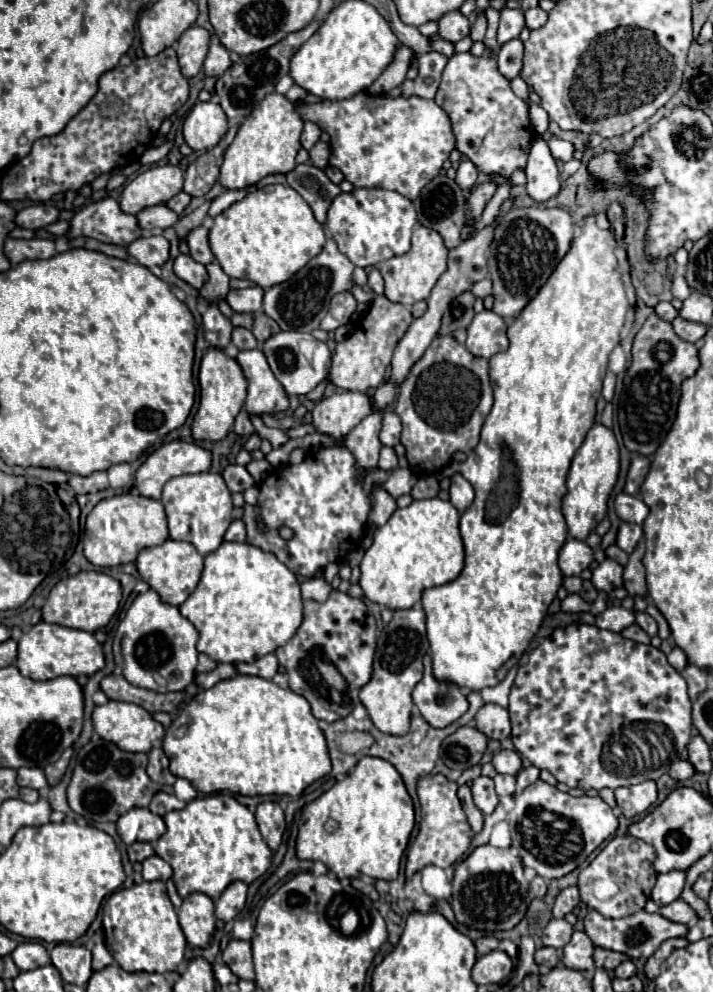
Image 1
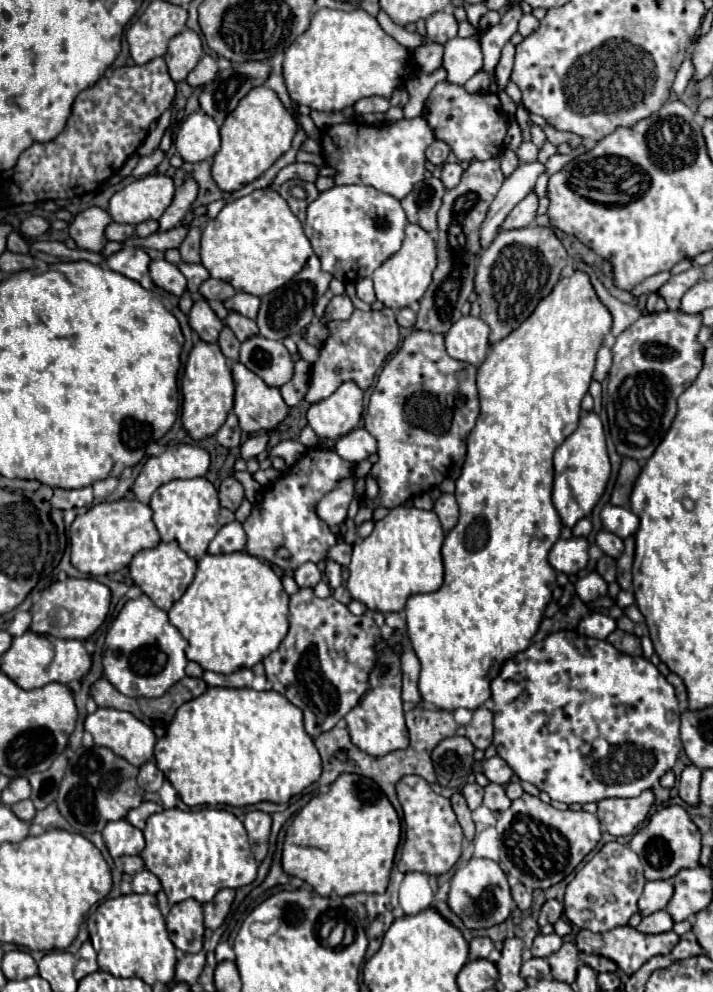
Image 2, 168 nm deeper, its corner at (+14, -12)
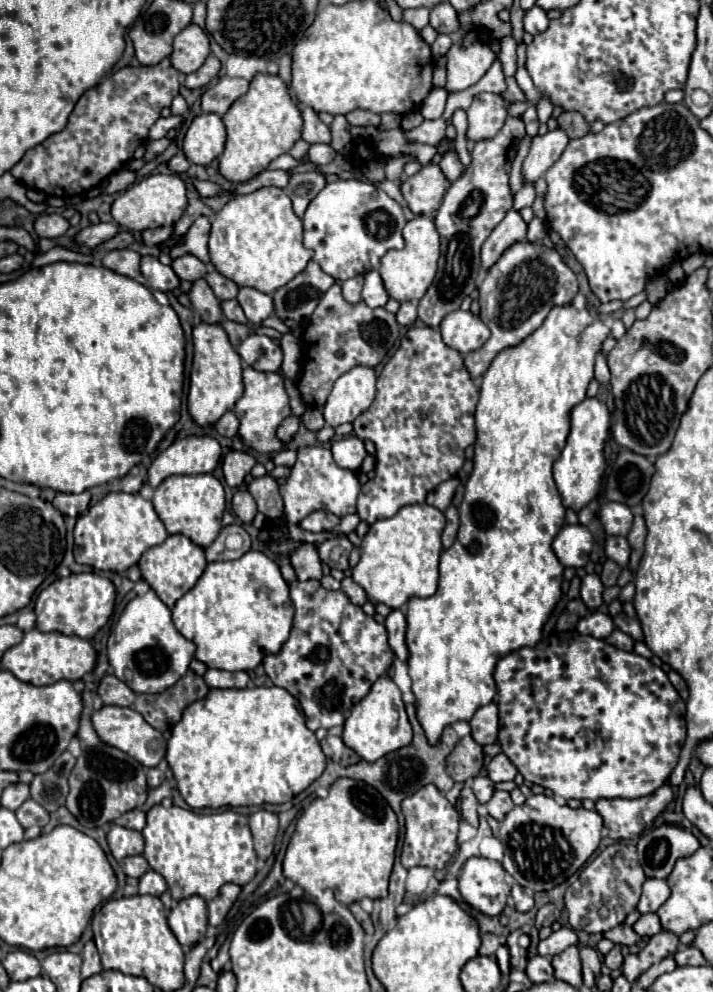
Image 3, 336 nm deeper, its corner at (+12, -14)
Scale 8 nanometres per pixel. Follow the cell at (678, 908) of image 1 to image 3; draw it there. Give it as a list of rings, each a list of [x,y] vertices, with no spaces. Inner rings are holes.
[[[642,914],[640,920],[632,926],[636,934],[640,936],[654,936],[658,932],[662,932],[662,924],[660,924],[660,918],[656,914]]]

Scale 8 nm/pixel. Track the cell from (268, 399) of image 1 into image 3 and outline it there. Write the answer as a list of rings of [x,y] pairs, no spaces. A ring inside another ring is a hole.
[[[244,368],[244,394],[234,406],[234,414],[240,420],[238,434],[242,436],[244,444],[258,450],[258,452],[278,452],[284,442],[276,438],[278,424],[290,416],[288,394],[284,390],[282,376],[276,372],[258,372],[254,368]]]

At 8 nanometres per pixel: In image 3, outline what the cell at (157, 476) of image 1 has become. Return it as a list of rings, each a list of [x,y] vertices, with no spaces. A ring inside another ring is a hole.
[[[188,436],[176,440],[150,464],[146,482],[156,488],[172,474],[210,474],[216,468],[220,454],[220,444],[210,436]]]

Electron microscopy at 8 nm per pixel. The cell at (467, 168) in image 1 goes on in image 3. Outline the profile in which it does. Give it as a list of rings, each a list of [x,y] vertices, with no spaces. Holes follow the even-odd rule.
[[[448,152],[448,154],[444,154],[442,156],[442,162],[440,162],[440,170],[444,172],[444,176],[450,180],[450,182],[454,182],[460,174],[462,174],[462,162],[458,160],[458,156],[456,156],[456,152]]]

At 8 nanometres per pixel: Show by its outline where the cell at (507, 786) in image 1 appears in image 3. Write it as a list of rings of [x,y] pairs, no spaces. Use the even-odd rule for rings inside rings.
[[[496,790],[494,796],[490,798],[490,802],[486,804],[490,816],[494,816],[496,820],[502,820],[512,808],[514,808],[514,802],[510,798],[508,792],[502,792],[502,790]]]

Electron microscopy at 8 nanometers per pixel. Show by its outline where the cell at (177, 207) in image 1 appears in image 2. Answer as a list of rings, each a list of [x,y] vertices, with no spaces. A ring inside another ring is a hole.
[[[148,220],[148,222],[138,224],[138,226],[134,228],[134,234],[136,234],[136,236],[140,236],[140,238],[146,238],[146,236],[154,234],[156,230],[158,230],[158,222],[156,222],[156,220]]]

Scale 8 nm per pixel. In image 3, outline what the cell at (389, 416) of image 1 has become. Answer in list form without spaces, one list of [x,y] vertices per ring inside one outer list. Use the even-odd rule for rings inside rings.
[[[352,434],[348,438],[334,440],[332,456],[338,466],[348,468],[348,470],[358,470],[362,460],[366,458],[366,448],[364,448],[364,442]]]

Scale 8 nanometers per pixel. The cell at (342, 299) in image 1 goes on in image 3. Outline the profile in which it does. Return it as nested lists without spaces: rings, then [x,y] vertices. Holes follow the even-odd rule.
[[[356,276],[356,278],[350,278],[346,282],[342,282],[342,296],[348,304],[358,304],[362,300],[360,292],[362,292],[362,276]]]

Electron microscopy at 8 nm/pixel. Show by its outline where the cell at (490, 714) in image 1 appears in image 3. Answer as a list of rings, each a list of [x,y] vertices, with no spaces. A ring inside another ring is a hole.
[[[494,702],[486,704],[486,708],[480,708],[474,718],[470,720],[472,728],[472,738],[480,746],[484,744],[494,744],[498,736],[498,708]]]

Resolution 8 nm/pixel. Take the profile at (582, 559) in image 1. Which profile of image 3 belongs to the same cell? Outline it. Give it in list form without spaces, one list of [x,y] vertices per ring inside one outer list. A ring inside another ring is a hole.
[[[566,524],[552,542],[552,550],[558,560],[570,568],[582,568],[590,560],[590,552],[594,548],[594,536],[586,526]]]

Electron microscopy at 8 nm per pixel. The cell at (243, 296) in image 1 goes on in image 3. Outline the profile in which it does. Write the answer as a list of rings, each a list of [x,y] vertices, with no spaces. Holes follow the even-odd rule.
[[[240,288],[236,300],[252,324],[260,324],[272,314],[272,296],[262,294],[256,288]]]

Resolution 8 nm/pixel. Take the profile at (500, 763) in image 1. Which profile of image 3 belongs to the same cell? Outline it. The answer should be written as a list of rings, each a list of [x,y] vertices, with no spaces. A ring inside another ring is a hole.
[[[498,754],[490,760],[490,764],[486,766],[488,770],[488,778],[492,782],[502,782],[502,780],[514,780],[514,776],[518,774],[518,770],[514,768],[514,764],[504,756],[504,754]]]

